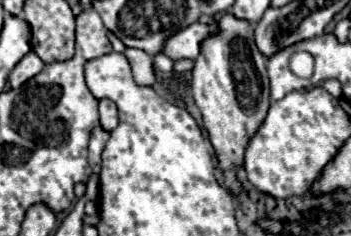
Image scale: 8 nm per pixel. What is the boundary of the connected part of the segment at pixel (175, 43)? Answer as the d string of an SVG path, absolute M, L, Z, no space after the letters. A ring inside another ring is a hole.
M195 22L175 32L171 38L167 38L167 42L163 42L163 54L171 60L183 60L183 58L195 60L199 54L201 40L207 38L209 34L211 34L211 26Z

